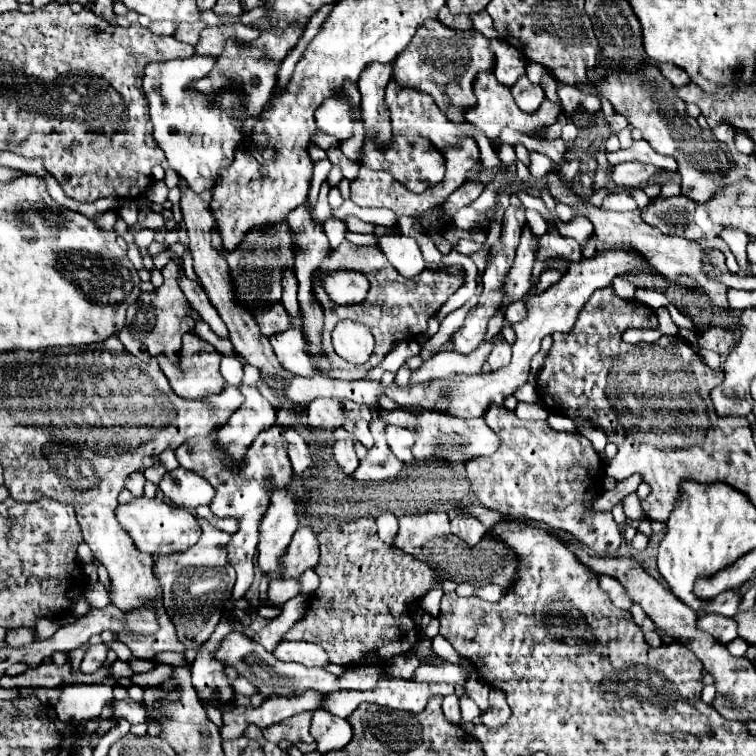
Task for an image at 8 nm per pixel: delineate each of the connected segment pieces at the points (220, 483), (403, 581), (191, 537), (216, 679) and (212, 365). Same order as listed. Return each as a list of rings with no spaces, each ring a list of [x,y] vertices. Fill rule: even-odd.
[[[273,425],[257,435],[257,441],[253,441],[249,453],[245,455],[243,465],[233,465],[229,459],[225,459],[223,449],[219,443],[215,443],[219,429],[213,429],[201,443],[183,443],[175,455],[181,463],[181,467],[187,467],[191,471],[197,471],[199,475],[207,477],[211,485],[215,487],[217,495],[211,503],[211,511],[217,517],[233,517],[239,525],[237,533],[231,535],[231,541],[227,545],[229,551],[229,563],[237,571],[237,583],[233,587],[231,599],[241,599],[245,591],[249,589],[253,581],[253,559],[259,543],[259,523],[271,503],[271,491],[285,489],[293,481],[293,467],[287,455],[287,441],[285,441],[285,427]]]
[[[359,517],[351,523],[329,527],[319,533],[321,559],[315,573],[321,579],[319,589],[309,597],[307,611],[283,637],[283,641],[311,641],[321,645],[331,663],[337,665],[379,665],[383,667],[395,655],[409,653],[413,643],[419,639],[419,633],[413,625],[409,609],[417,607],[421,597],[431,589],[435,571],[419,561],[415,555],[401,551],[399,547],[385,545],[377,537],[377,527],[373,517]]]
[[[139,497],[129,505],[119,505],[115,513],[121,527],[127,527],[127,533],[135,539],[135,545],[151,555],[169,555],[177,551],[187,551],[201,537],[201,529],[197,525],[191,527],[191,521],[197,519],[193,513],[189,513],[183,507],[171,507],[161,499]]]
[[[223,619],[219,621],[217,629],[213,631],[213,635],[209,637],[209,641],[205,643],[205,649],[195,657],[193,665],[191,665],[191,677],[193,677],[193,687],[199,691],[199,695],[207,701],[211,701],[211,705],[215,705],[213,701],[213,693],[217,691],[221,695],[223,701],[231,701],[235,692],[232,684],[225,677],[225,669],[223,663],[219,663],[213,657],[215,647],[219,645],[219,639],[223,639],[223,635],[227,635],[229,631],[229,623]]]
[[[185,333],[183,335],[183,345],[181,345],[181,351],[179,351],[177,357],[179,357],[179,363],[173,363],[165,355],[157,355],[157,363],[159,363],[161,371],[167,375],[169,383],[171,383],[171,389],[179,397],[183,397],[183,399],[203,399],[207,395],[223,391],[225,379],[219,373],[221,355],[215,351],[213,345],[209,345],[207,341],[199,339],[197,335]]]

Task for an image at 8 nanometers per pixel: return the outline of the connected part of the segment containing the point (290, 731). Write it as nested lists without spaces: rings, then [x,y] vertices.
[[[303,711],[299,715],[293,715],[291,719],[285,719],[281,723],[275,723],[275,725],[263,729],[263,735],[273,743],[279,743],[281,739],[311,743],[313,737],[309,733],[309,727],[311,727],[311,713]]]

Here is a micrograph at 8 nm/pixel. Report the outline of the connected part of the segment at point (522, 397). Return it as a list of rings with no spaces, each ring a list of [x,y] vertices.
[[[525,383],[525,387],[519,387],[519,391],[515,391],[515,397],[519,401],[525,401],[525,403],[541,403],[539,397],[537,397],[537,391],[533,385]]]

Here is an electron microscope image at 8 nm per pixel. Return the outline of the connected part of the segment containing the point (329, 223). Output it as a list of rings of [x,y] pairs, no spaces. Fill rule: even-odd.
[[[327,219],[323,223],[323,229],[325,229],[325,235],[329,237],[333,249],[337,249],[341,245],[341,241],[345,241],[345,235],[347,235],[345,221],[341,221],[341,219]]]

